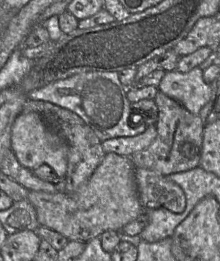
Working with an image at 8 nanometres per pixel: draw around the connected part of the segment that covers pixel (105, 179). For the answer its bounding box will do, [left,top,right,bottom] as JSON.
[27,153,142,242]

